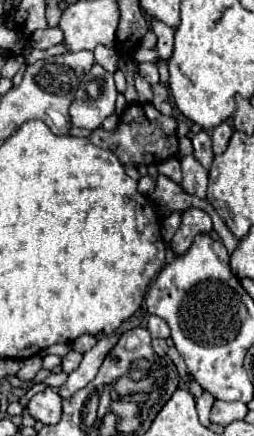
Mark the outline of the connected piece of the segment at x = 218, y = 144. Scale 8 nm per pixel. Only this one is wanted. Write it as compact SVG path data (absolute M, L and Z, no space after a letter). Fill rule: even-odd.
M221 123L221 125L217 125L215 129L213 129L213 133L211 133L211 139L213 139L213 153L215 155L221 155L225 149L227 149L227 145L229 145L229 139L231 139L231 127L227 125L227 123Z

